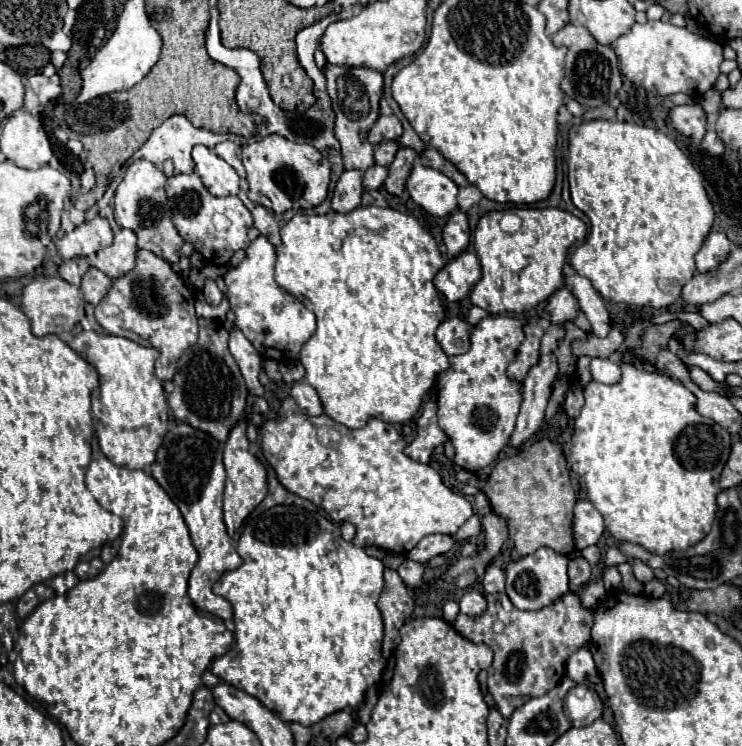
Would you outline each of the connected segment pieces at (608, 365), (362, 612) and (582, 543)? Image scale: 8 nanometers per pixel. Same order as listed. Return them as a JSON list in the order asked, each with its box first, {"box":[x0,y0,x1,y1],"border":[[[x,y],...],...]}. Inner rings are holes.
[{"box":[591,358,621,384],"border":[[[593,358],[591,360],[591,374],[595,382],[601,384],[615,384],[621,378],[621,368],[609,358]]]},{"box":[211,506,385,726],"border":[[[273,506],[269,510],[265,510],[263,514],[253,514],[245,520],[239,544],[237,544],[237,552],[243,558],[243,564],[237,570],[225,572],[215,584],[213,584],[213,592],[217,596],[223,596],[225,600],[229,600],[233,604],[233,614],[235,614],[235,644],[229,648],[229,652],[225,652],[223,656],[215,658],[211,670],[215,676],[219,676],[223,682],[233,684],[235,688],[245,690],[249,696],[261,700],[261,704],[265,704],[265,708],[269,708],[271,712],[275,712],[281,720],[285,722],[299,722],[303,726],[313,726],[319,720],[323,720],[325,716],[345,710],[345,708],[355,708],[363,696],[365,690],[381,680],[383,668],[385,668],[385,656],[381,652],[381,644],[383,644],[383,616],[381,610],[377,608],[377,600],[385,588],[385,580],[383,580],[383,562],[379,558],[369,556],[363,548],[357,548],[351,542],[345,542],[341,538],[341,530],[337,524],[329,522],[327,518],[319,516],[319,514],[311,514],[303,508],[297,506]]]},{"box":[573,500,603,550],"border":[[[579,500],[575,506],[575,518],[573,518],[573,532],[575,532],[575,546],[579,550],[597,544],[603,534],[603,516],[595,510],[595,506],[589,500]]]}]

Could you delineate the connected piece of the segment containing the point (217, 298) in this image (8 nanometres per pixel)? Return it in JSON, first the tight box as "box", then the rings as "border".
{"box":[203,280,223,306],"border":[[[207,280],[207,282],[205,282],[205,286],[203,286],[203,296],[205,296],[207,304],[211,304],[211,306],[217,306],[217,304],[221,302],[221,298],[223,298],[223,294],[221,294],[221,290],[217,288],[215,280]]]}

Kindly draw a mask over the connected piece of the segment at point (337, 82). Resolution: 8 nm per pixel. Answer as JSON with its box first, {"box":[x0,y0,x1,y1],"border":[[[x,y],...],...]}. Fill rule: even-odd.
{"box":[325,64,383,172],"border":[[[327,64],[325,76],[327,76],[327,92],[331,96],[333,112],[335,112],[335,138],[341,144],[343,168],[365,172],[367,168],[373,166],[373,146],[367,140],[367,132],[369,128],[373,128],[379,116],[383,74],[369,68],[345,68],[345,66]]]}

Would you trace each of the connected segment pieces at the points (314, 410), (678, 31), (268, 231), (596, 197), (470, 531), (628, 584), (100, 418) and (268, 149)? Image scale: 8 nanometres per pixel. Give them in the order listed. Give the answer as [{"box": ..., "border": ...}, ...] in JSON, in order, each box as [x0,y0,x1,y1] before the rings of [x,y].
[{"box":[289,380,323,416],"border":[[[301,380],[301,382],[295,382],[295,384],[291,386],[289,394],[295,398],[297,406],[299,406],[305,414],[309,414],[309,416],[319,416],[319,414],[323,414],[321,400],[319,400],[315,388],[309,386],[307,382],[303,382],[303,380]]]},{"box":[613,20,723,98],"border":[[[661,20],[635,24],[627,34],[619,36],[617,42],[613,42],[613,50],[619,58],[621,74],[655,96],[685,92],[693,98],[699,98],[703,92],[715,86],[719,66],[723,62],[721,44],[715,44],[703,36],[689,32],[687,28],[679,28]]]},{"box":[251,206,281,246],"border":[[[255,206],[255,210],[251,212],[253,220],[255,220],[255,228],[273,244],[279,246],[281,244],[281,236],[279,236],[279,224],[277,220],[263,208],[263,206]]]},{"box":[567,120,713,308],"border":[[[589,120],[581,122],[579,126],[571,126],[569,130],[569,146],[567,158],[569,186],[571,186],[571,200],[573,204],[591,220],[591,232],[587,240],[573,252],[571,266],[579,276],[585,276],[591,280],[593,288],[607,300],[621,302],[627,306],[639,306],[639,308],[667,308],[673,306],[681,298],[681,288],[693,278],[695,274],[695,254],[699,252],[705,236],[709,234],[713,226],[713,206],[709,202],[709,196],[703,188],[701,174],[693,168],[691,160],[677,148],[677,144],[667,138],[663,132],[639,126],[635,122],[619,122],[619,120]]]},{"box":[453,516,481,542],"border":[[[473,516],[471,520],[467,520],[467,522],[459,528],[459,532],[453,536],[453,540],[455,540],[455,542],[469,540],[471,536],[477,536],[477,534],[479,534],[479,530],[481,530],[481,522],[479,522],[479,518],[477,518],[477,516]]]},{"box":[617,562,644,594],"border":[[[625,562],[620,564],[617,568],[622,574],[623,590],[629,594],[643,594],[644,585],[634,577],[630,564]]]},{"box":[71,332,169,470],"border":[[[97,332],[77,334],[71,348],[99,372],[99,391],[92,392],[91,409],[101,452],[123,468],[141,470],[153,464],[157,448],[163,444],[169,418],[163,384],[153,370],[159,352],[127,338]]]},{"box":[243,134,331,214],"border":[[[271,134],[259,142],[243,146],[243,164],[247,170],[249,182],[249,198],[255,204],[265,204],[269,200],[269,208],[275,214],[283,214],[291,208],[309,210],[319,206],[329,190],[331,170],[327,158],[311,144],[289,142],[279,134]]]}]

